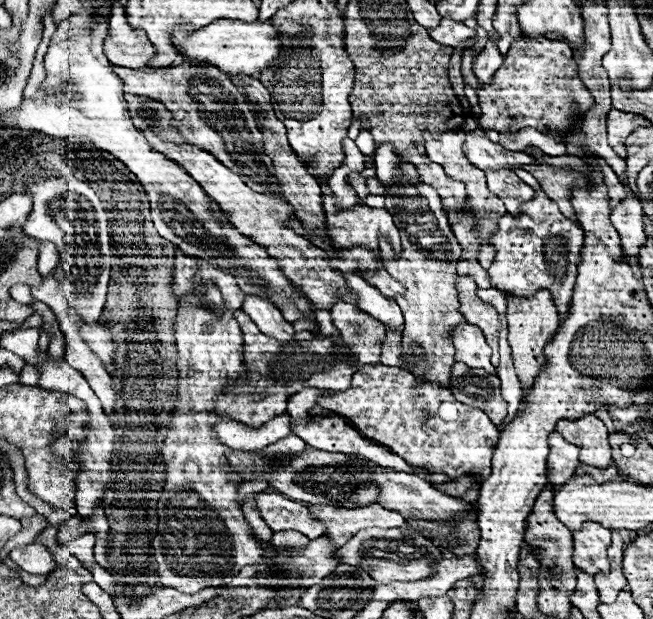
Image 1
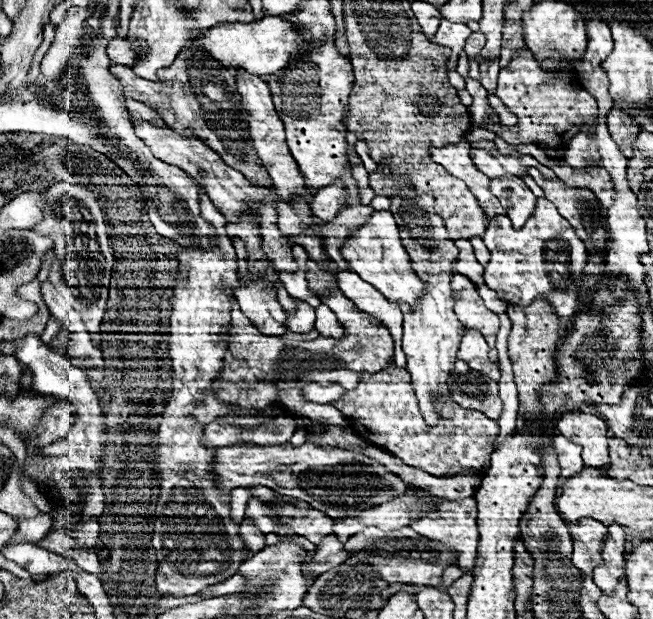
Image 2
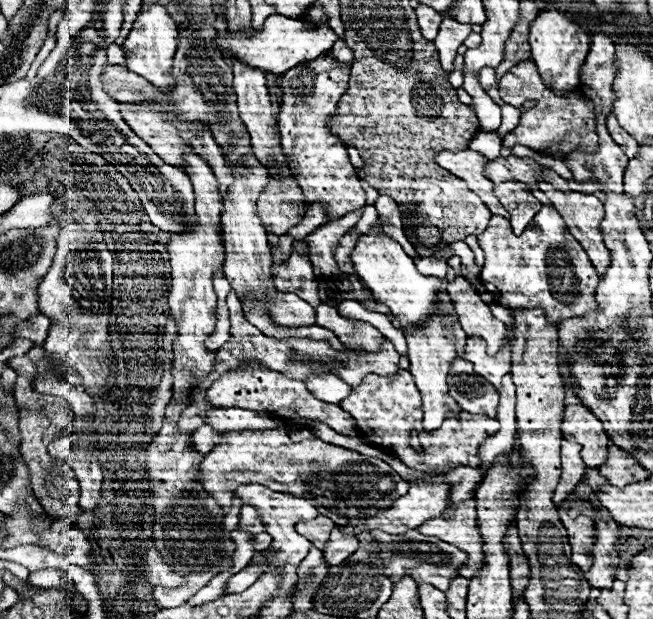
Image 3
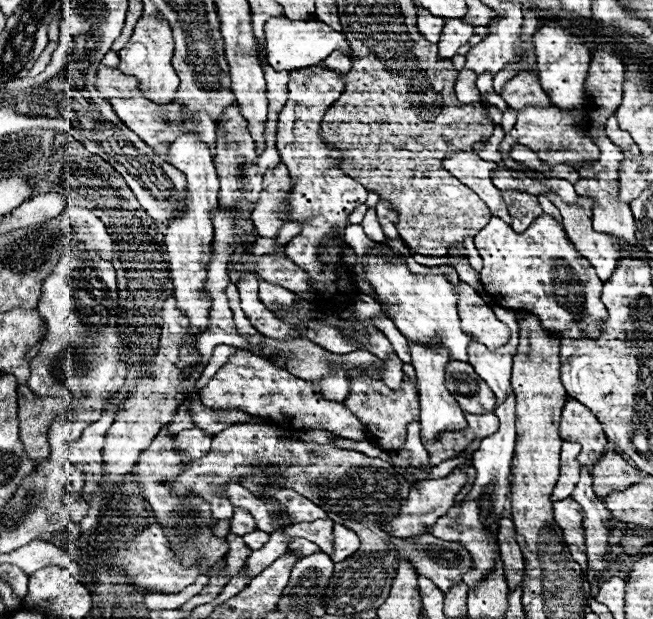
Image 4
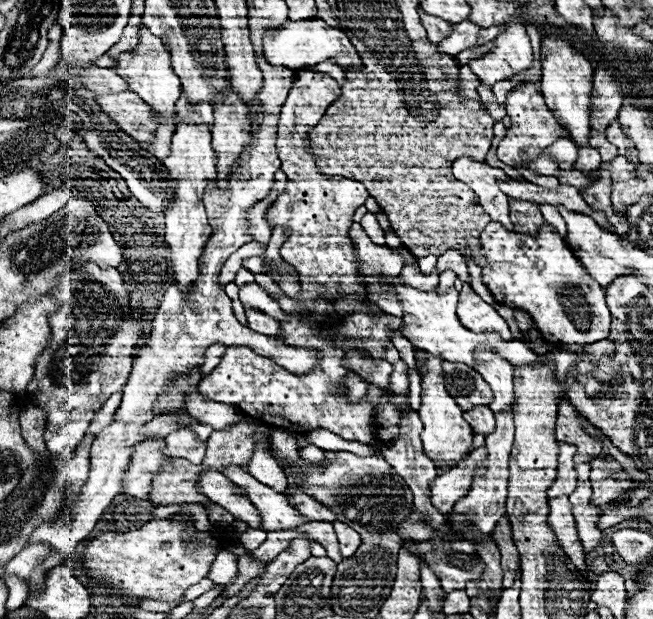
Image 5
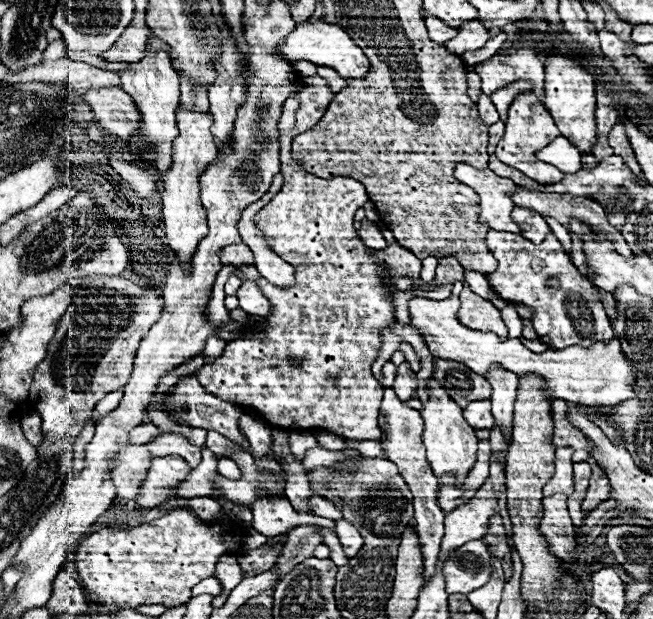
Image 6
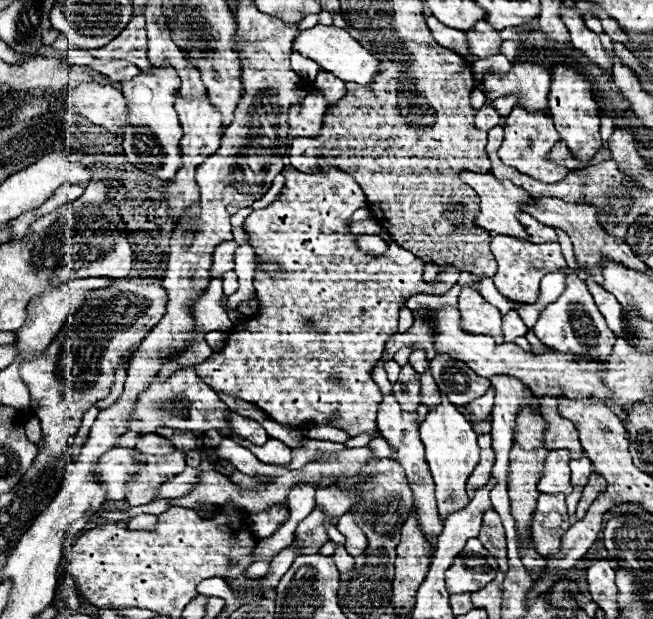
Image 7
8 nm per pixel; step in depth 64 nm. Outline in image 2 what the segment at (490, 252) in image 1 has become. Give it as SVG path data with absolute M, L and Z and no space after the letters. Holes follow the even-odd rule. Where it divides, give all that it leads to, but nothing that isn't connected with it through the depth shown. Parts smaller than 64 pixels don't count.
M472 237L470 241L477 261L485 267L490 260L489 250L486 248L483 240L480 237Z

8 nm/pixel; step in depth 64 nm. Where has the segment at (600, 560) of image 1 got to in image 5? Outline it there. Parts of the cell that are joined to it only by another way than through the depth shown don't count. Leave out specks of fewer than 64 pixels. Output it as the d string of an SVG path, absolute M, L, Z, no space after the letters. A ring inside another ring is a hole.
M566 496L550 498L548 506L550 506L550 514L548 514L546 522L552 528L552 532L556 534L558 546L564 550L568 560L572 560L578 568L584 568L584 550L582 550L582 544L576 534L576 524L574 524L574 516L570 512L568 498Z

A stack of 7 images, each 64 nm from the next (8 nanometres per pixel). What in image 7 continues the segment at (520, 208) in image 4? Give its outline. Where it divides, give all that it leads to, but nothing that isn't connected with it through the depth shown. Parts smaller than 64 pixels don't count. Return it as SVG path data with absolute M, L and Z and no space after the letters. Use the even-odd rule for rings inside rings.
M520 214L520 222L526 226L526 232L530 234L530 242L556 242L558 240L554 228L540 224L530 214Z

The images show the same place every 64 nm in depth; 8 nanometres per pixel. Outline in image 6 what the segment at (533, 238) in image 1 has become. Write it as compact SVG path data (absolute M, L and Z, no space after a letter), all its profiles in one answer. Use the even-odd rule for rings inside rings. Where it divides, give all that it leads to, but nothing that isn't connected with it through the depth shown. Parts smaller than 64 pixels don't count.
M488 230L486 244L498 260L498 270L488 276L490 286L506 302L534 308L534 330L544 344L548 344L550 348L590 348L596 342L608 344L610 340L614 340L612 324L602 308L602 302L598 300L594 284L578 272L554 234L550 234L540 244L534 244L520 234ZM552 276L560 280L558 290L546 288L546 280Z

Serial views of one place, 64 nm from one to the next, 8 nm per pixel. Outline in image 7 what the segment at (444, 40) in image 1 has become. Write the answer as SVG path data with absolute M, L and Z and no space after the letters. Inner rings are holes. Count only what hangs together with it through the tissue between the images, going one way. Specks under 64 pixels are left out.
M476 24L474 32L466 32L470 42L470 52L478 58L490 58L500 54L500 32L492 28L492 24Z

